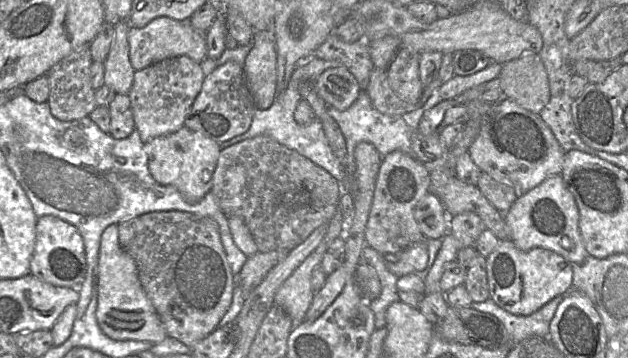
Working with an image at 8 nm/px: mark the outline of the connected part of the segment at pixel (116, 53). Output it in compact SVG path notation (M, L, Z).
M126 20L113 26L113 40L104 61L104 85L116 94L128 94L133 84L135 71L129 60L129 29L129 21Z

